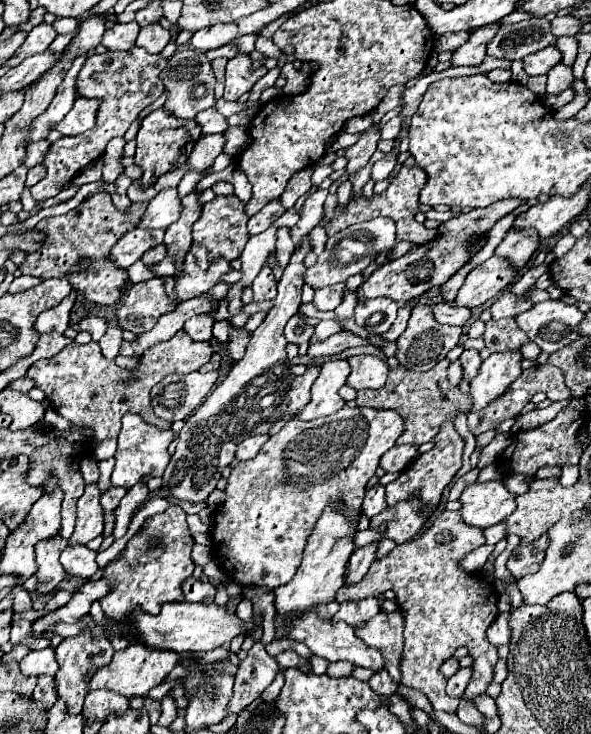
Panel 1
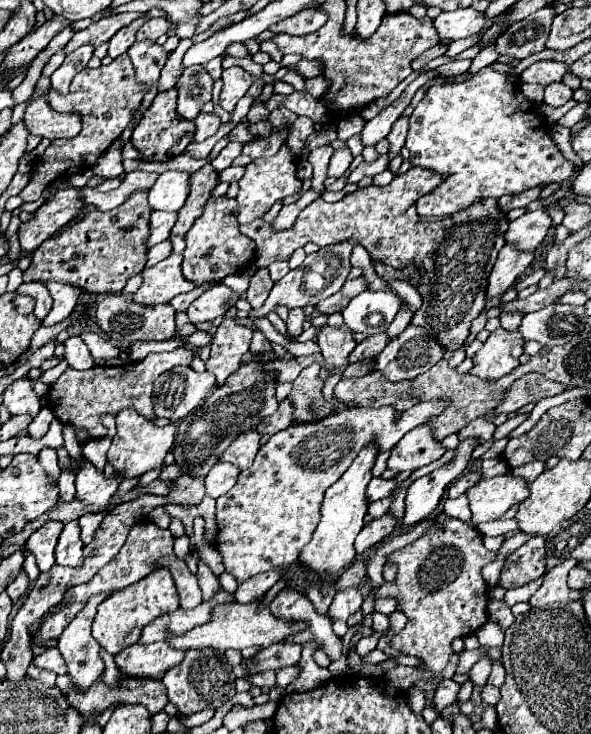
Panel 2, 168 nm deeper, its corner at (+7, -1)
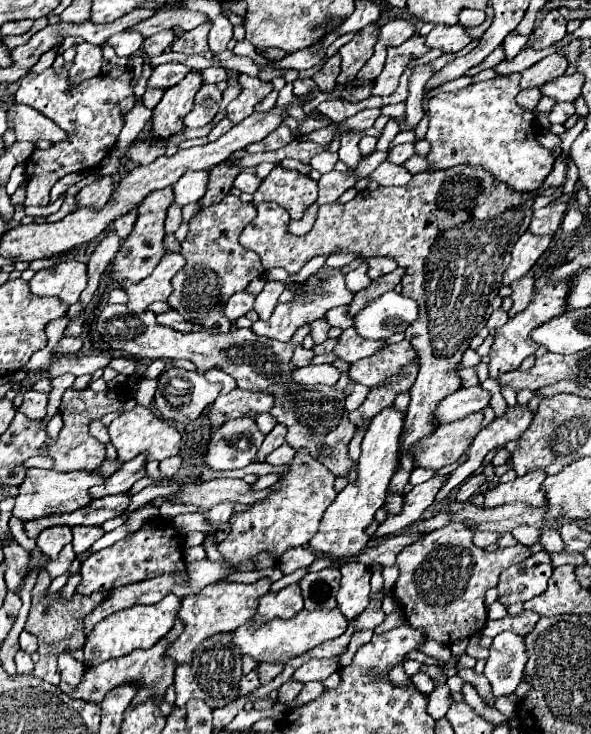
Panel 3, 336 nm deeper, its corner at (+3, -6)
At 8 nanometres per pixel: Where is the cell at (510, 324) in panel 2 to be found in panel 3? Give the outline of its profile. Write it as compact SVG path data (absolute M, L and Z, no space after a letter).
M530 273L530 275L524 275L524 277L520 277L516 283L512 283L510 285L512 287L512 301L514 301L514 305L512 305L512 309L510 309L510 317L514 317L516 313L520 313L520 311L524 311L526 307L528 307L528 303L532 301L532 293L534 293L534 275Z

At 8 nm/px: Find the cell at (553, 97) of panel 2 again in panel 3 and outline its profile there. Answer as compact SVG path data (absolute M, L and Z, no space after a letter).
M556 103L556 107L548 115L548 121L564 125L568 121L568 117L572 117L572 115L574 115L574 103Z

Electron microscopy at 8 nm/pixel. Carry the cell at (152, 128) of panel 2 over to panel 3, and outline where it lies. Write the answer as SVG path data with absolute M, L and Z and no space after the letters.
M190 71L176 87L170 87L156 111L152 111L152 133L156 137L168 139L180 129L184 129L182 117L186 117L194 107L194 95L204 85L200 71Z

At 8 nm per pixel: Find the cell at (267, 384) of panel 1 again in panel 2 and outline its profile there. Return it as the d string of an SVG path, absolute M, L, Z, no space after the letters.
M252 356L248 362L242 362L240 368L222 384L218 386L202 406L198 406L196 410L192 410L192 414L188 414L188 418L182 418L176 428L178 428L178 434L176 434L176 440L174 440L174 448L172 448L172 454L174 454L174 460L176 460L176 466L182 470L182 474L188 474L192 478L206 478L206 474L210 472L210 468L214 464L220 462L220 454L244 432L248 430L256 430L256 426L260 424L262 418L274 414L278 410L278 400L276 400L276 386L278 386L278 372L274 370L266 370L266 364L270 362L264 362L260 360L258 356Z

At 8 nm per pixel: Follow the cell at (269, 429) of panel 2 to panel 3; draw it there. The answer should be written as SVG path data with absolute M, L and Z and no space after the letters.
M276 425L276 427L266 435L266 439L264 439L260 451L258 451L256 457L254 457L254 463L262 463L262 461L266 461L266 457L268 457L274 449L278 449L278 447L284 443L284 437L286 437L284 427Z

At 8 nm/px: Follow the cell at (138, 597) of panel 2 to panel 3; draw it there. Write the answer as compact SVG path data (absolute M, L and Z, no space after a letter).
M166 595L160 603L134 605L130 609L112 613L104 621L96 623L96 627L88 633L88 641L84 645L84 665L96 667L108 659L124 657L134 649L150 649L172 629L178 609L180 609L180 599L176 595Z

